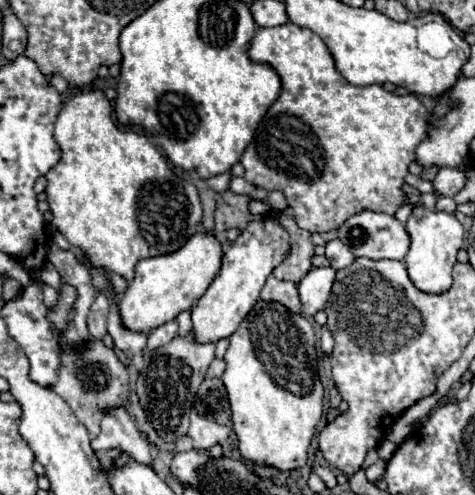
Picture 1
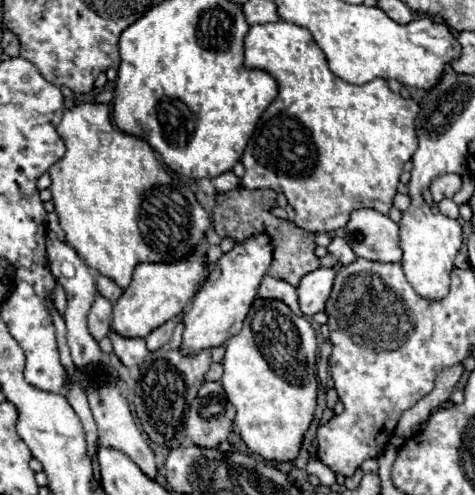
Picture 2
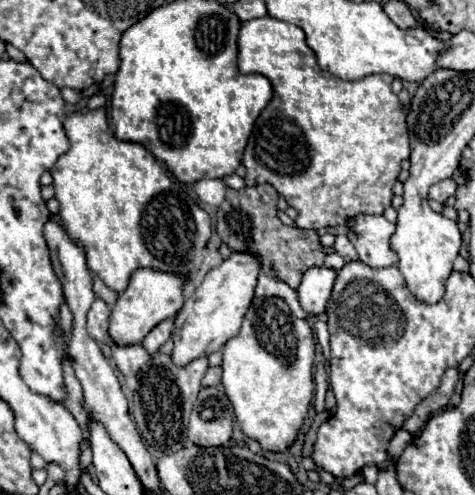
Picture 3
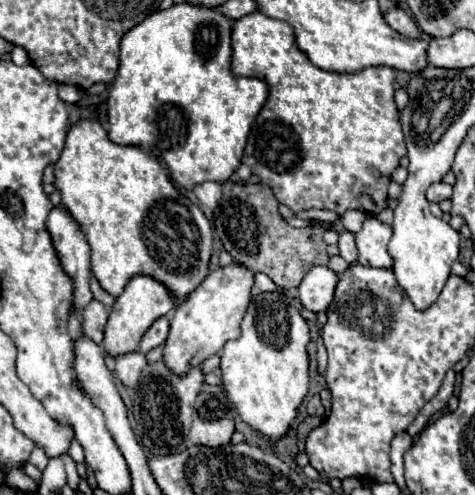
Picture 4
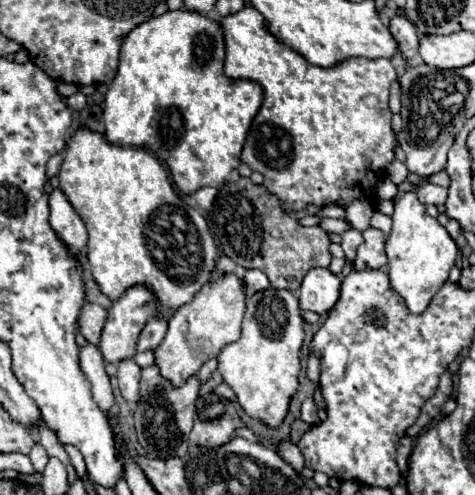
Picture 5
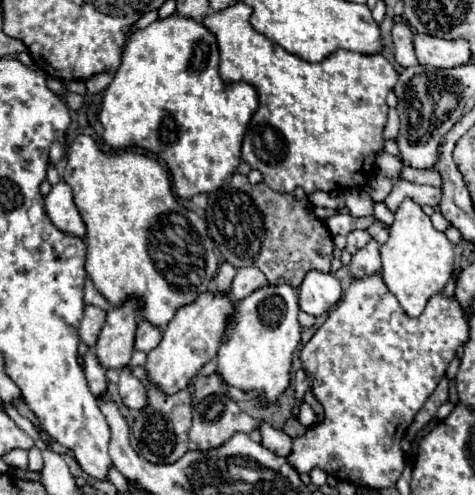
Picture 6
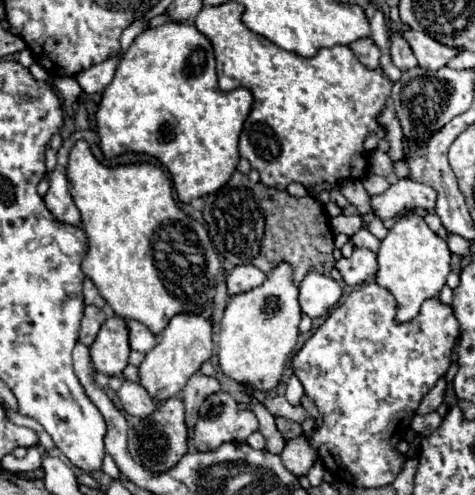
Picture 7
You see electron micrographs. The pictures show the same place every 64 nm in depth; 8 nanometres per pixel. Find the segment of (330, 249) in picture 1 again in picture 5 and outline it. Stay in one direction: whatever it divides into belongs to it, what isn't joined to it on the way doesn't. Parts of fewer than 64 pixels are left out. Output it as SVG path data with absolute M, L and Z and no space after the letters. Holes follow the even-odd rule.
M348 230L342 234L342 250L346 254L346 258L354 260L356 258L356 248L364 242L364 236L360 230Z

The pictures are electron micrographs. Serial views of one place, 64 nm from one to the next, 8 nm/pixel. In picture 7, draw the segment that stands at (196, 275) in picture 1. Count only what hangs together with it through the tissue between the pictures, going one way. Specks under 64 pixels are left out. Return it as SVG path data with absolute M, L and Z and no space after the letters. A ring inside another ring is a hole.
M118 316L108 318L90 346L90 362L94 370L104 376L120 376L128 364L128 354L126 322Z

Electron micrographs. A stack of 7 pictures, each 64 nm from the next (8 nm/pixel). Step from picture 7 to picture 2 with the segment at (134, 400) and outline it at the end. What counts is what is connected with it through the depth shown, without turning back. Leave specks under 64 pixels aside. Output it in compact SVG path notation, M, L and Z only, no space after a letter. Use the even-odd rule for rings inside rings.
M110 330L108 338L112 340L114 346L114 354L120 358L120 362L128 368L132 366L140 366L144 362L144 358L148 356L148 348L146 342L142 338L122 338L116 332Z

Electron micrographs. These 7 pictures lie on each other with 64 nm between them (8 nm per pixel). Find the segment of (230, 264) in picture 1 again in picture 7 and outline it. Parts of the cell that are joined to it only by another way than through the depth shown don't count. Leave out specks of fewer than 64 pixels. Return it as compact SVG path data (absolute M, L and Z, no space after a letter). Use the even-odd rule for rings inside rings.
M180 314L174 316L166 330L158 336L156 346L146 354L144 362L138 366L138 384L150 394L154 402L168 400L182 392L188 378L194 376L200 366L212 356L214 340L212 340L212 322L196 316L196 314Z

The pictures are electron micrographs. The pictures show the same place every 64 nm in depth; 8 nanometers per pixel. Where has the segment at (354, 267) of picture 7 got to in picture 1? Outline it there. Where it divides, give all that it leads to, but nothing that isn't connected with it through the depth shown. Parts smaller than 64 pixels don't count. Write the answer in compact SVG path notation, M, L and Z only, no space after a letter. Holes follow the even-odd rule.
M364 210L358 214L352 214L340 228L338 238L344 240L352 248L354 256L366 256L372 260L404 260L408 254L408 232L404 232L404 224L400 224L394 216Z

